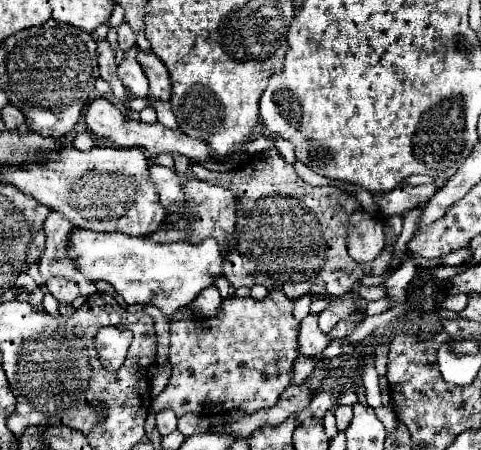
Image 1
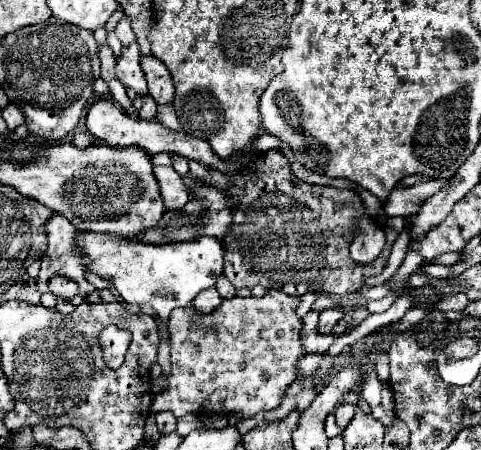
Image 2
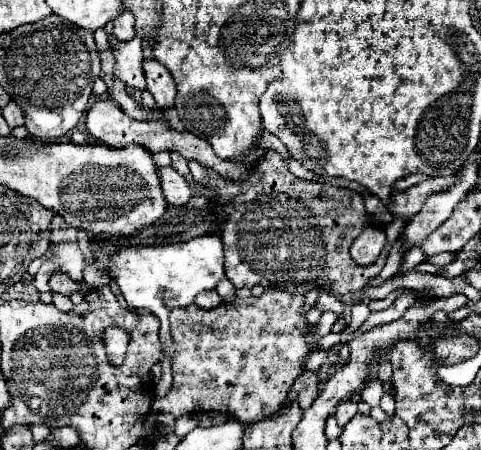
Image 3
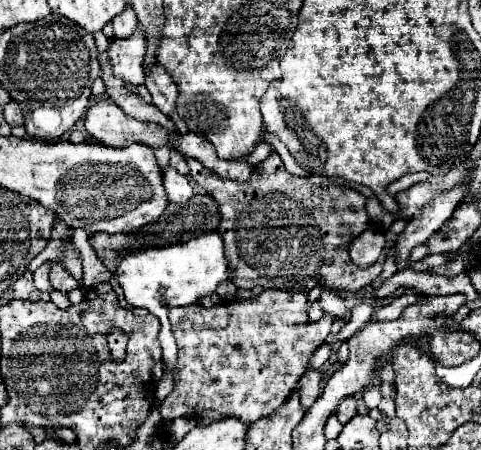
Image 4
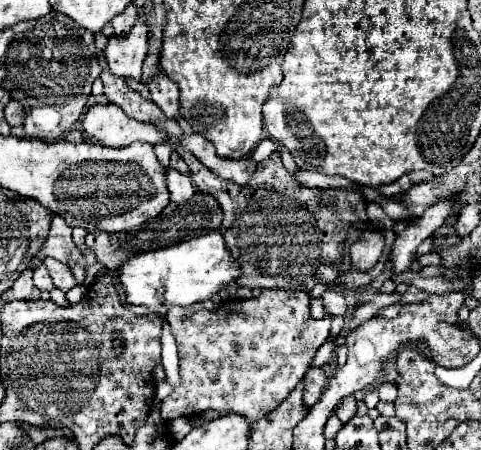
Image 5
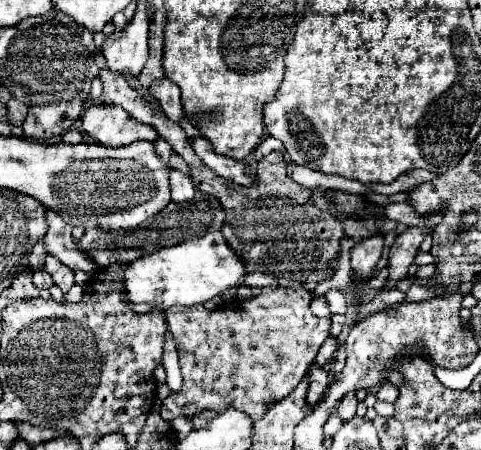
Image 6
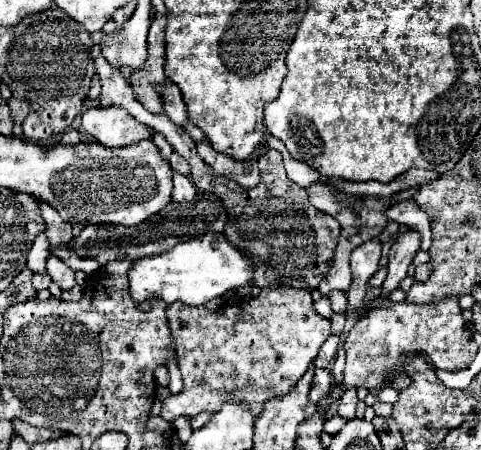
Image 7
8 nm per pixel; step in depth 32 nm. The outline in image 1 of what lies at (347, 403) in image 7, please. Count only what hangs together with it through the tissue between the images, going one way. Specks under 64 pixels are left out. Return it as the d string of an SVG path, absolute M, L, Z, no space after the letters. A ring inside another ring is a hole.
M338 406L334 414L336 414L336 428L340 432L344 432L352 420L352 408L350 406Z

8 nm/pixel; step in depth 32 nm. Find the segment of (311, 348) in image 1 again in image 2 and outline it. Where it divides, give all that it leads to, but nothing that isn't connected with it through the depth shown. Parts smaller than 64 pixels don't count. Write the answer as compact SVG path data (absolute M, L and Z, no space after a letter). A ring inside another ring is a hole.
M310 312L302 320L300 340L302 340L304 354L320 354L320 352L326 352L328 346L331 346L337 338L337 336L332 334L323 335L318 332L318 312Z

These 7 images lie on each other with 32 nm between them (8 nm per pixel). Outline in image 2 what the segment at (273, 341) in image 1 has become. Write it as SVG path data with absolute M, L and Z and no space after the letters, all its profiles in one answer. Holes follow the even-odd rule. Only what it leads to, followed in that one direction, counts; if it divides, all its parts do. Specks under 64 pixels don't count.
M268 290L266 296L262 296L262 298L238 298L238 296L234 296L230 300L224 300L212 314L200 314L200 312L194 310L194 306L176 308L176 312L172 312L172 316L168 320L170 344L172 344L172 350L170 350L170 356L172 356L172 374L170 374L166 390L160 392L154 398L152 412L170 410L170 412L174 412L176 418L180 418L180 416L184 416L188 412L194 412L194 414L232 414L232 412L238 412L238 414L242 414L242 418L248 418L248 416L254 416L260 410L272 410L272 408L276 408L280 404L286 388L294 382L294 378L296 378L296 362L304 354L302 342L300 342L302 320L296 316L296 304L298 304L298 300L300 300L298 296L288 296L282 290Z

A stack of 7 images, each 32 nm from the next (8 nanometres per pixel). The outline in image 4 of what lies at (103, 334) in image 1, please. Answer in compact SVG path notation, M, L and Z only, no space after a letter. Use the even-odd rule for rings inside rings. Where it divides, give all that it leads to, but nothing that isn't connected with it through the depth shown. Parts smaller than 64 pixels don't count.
M112 328L108 332L108 350L110 350L114 362L122 362L124 360L126 342L128 342L128 336L120 328Z

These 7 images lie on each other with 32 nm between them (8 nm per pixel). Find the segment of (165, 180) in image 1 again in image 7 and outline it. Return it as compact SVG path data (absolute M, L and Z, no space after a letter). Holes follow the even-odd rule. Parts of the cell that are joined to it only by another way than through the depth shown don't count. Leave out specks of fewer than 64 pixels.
M174 172L172 174L172 184L174 184L174 188L172 188L172 200L174 202L184 202L184 200L190 202L190 200L194 200L196 188L194 188L194 184L192 184L192 180L188 176Z

